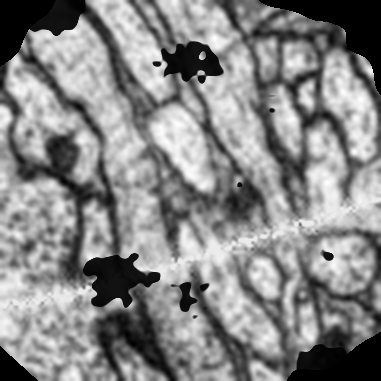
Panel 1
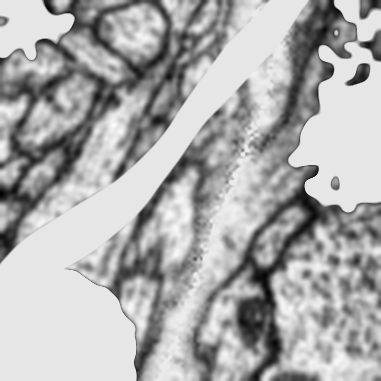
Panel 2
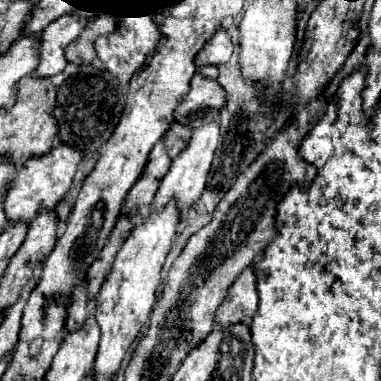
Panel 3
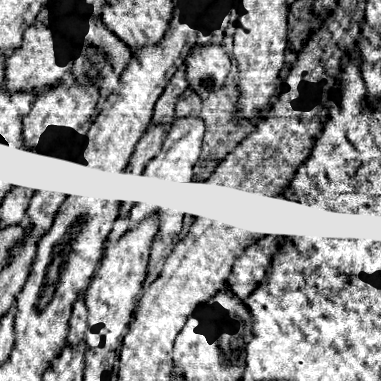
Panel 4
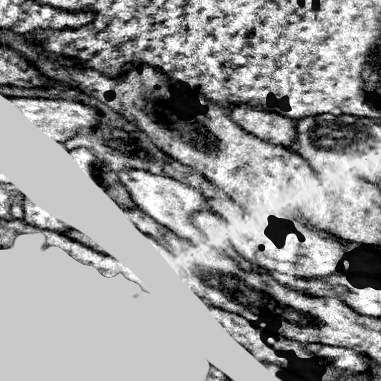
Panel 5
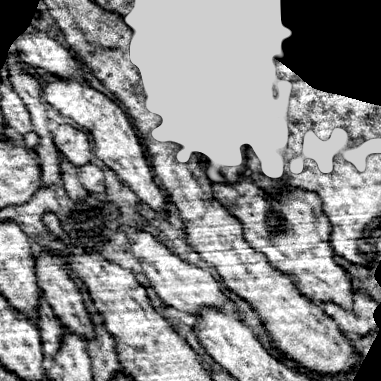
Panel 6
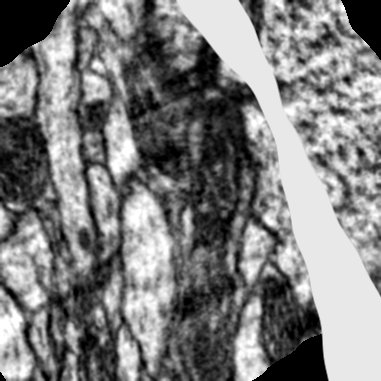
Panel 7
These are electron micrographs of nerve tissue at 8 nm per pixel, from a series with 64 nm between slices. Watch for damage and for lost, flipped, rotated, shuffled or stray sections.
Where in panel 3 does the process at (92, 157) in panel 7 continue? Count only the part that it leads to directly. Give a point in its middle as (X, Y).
(177, 138)

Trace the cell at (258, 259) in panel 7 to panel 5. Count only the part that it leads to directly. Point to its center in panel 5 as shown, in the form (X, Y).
(268, 125)

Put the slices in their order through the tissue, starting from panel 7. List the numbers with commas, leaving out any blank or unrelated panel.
7, 3, 5, 4, 2, 1, 6

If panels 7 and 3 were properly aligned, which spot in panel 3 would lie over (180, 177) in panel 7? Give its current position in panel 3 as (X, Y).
(211, 206)

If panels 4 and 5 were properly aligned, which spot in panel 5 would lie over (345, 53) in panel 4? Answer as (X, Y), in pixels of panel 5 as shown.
(58, 45)

